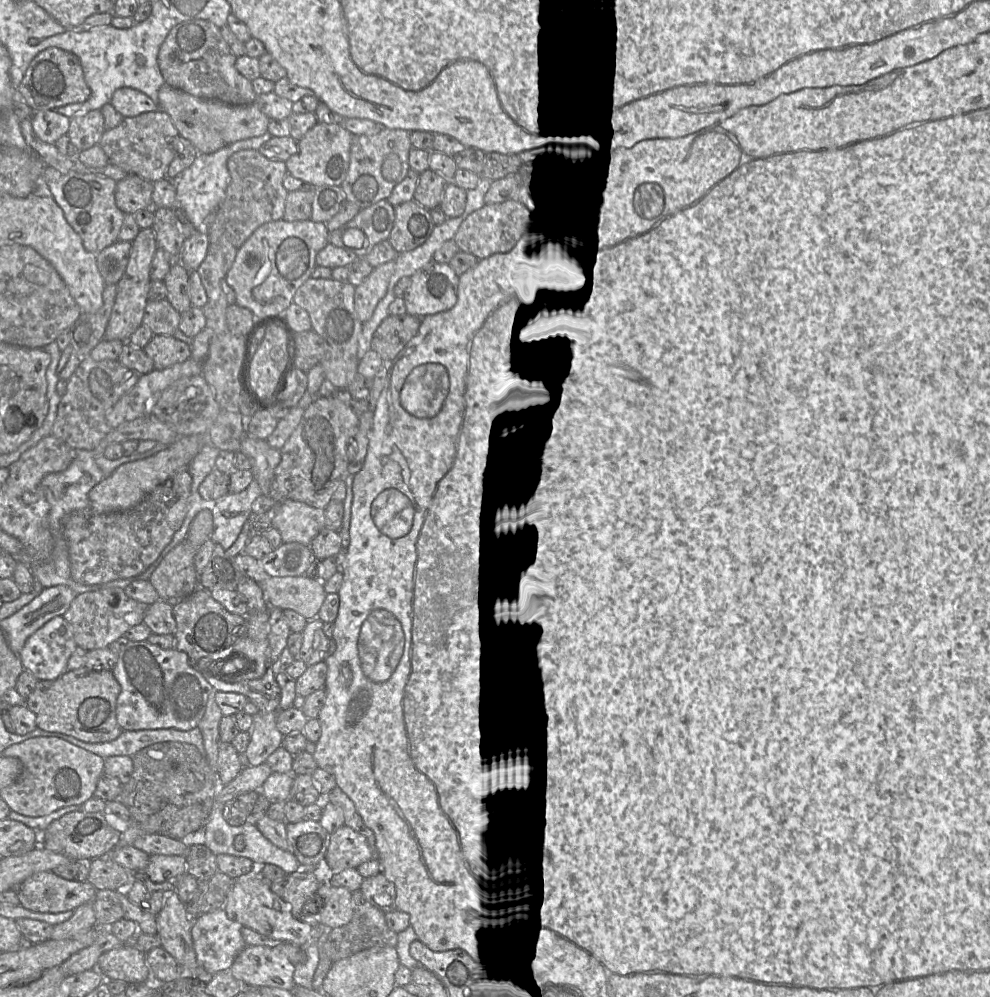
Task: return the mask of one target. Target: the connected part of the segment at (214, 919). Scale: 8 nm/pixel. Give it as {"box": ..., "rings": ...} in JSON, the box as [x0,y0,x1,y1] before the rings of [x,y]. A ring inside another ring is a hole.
{"box":[192,909,247,977],"rings":[[[224,909],[201,914],[192,921],[194,951],[204,977],[229,971],[237,955],[247,946],[242,937],[242,927],[240,923],[230,920]]]}

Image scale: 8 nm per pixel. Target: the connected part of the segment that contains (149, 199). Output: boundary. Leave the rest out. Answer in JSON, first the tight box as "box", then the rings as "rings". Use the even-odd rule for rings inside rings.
{"box":[115,175,154,214],"rings":[[[127,175],[116,184],[115,202],[124,214],[153,208],[154,183],[137,175]]]}

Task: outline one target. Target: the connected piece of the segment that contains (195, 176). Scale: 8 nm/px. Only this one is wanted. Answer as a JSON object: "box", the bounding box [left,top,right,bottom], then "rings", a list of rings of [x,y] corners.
{"box":[173,132,272,229],"rings":[[[266,132],[261,136],[232,143],[214,153],[199,153],[194,162],[173,179],[176,188],[176,209],[181,210],[195,228],[203,229],[225,198],[230,183],[227,166],[229,157],[241,150],[258,150],[271,137],[272,135]]]}

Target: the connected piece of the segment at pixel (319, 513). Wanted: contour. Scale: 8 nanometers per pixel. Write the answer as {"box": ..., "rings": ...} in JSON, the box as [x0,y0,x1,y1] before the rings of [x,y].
{"box":[272,500,326,545],"rings":[[[285,500],[273,508],[272,525],[280,532],[283,543],[310,545],[326,527],[325,511],[304,502]]]}

